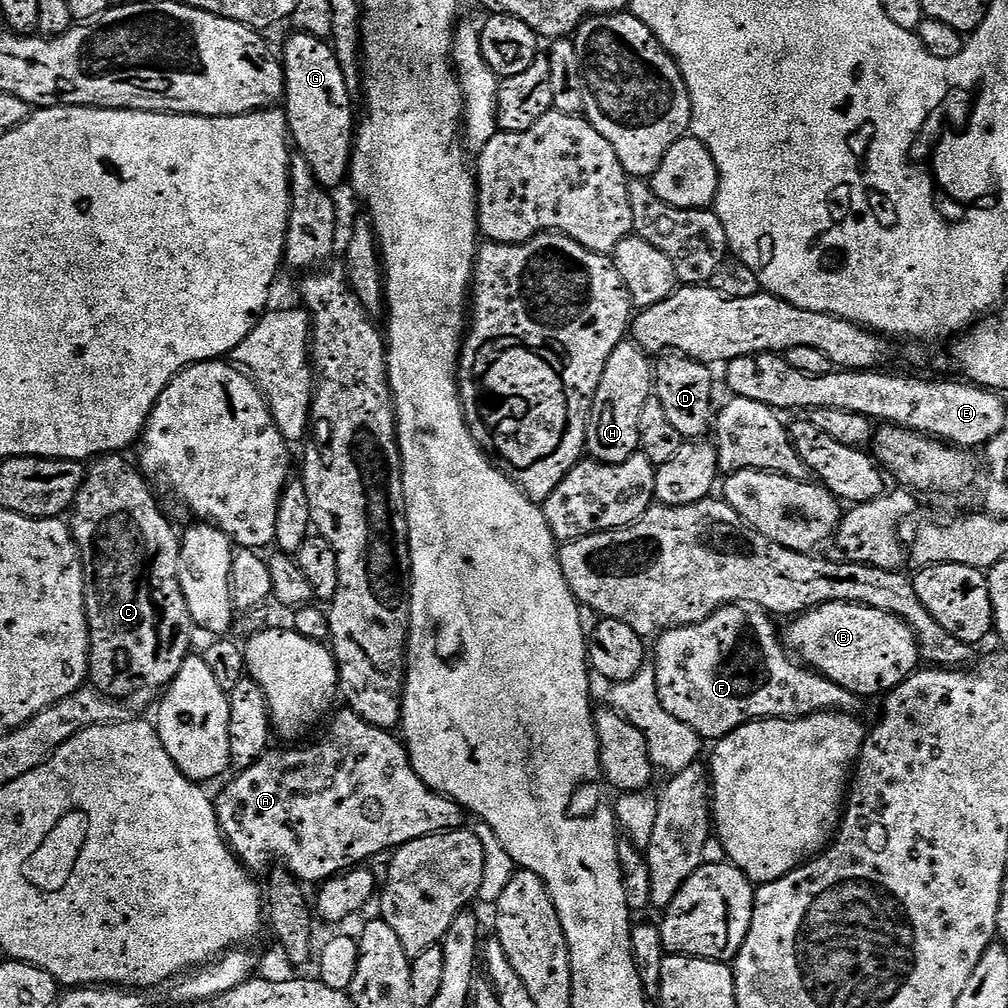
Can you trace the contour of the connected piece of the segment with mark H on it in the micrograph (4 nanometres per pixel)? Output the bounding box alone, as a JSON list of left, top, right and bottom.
[586,342,654,464]

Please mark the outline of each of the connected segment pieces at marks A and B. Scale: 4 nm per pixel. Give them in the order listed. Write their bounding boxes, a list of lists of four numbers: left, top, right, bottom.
[[215,710,465,882],[786,604,921,697]]

